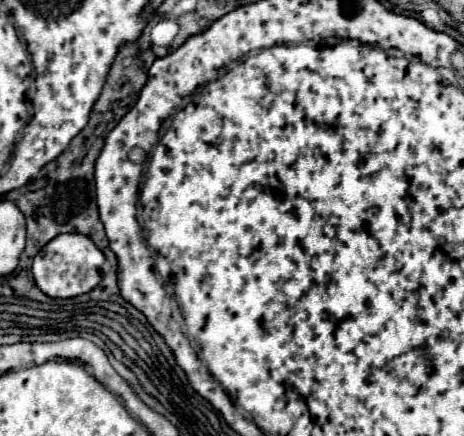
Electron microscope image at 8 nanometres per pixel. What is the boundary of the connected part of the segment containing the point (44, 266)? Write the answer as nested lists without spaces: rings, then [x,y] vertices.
[[[64,233],[54,237],[50,243],[46,243],[40,249],[40,253],[34,257],[32,273],[42,293],[50,297],[70,299],[92,291],[102,281],[102,275],[100,275],[102,263],[104,263],[104,253],[94,245],[94,241],[88,235]]]

